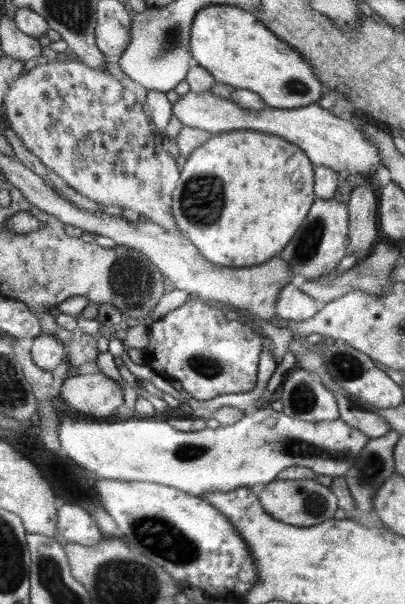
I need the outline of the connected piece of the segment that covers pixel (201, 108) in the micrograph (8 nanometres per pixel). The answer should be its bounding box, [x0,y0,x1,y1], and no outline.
[172,91,382,180]

